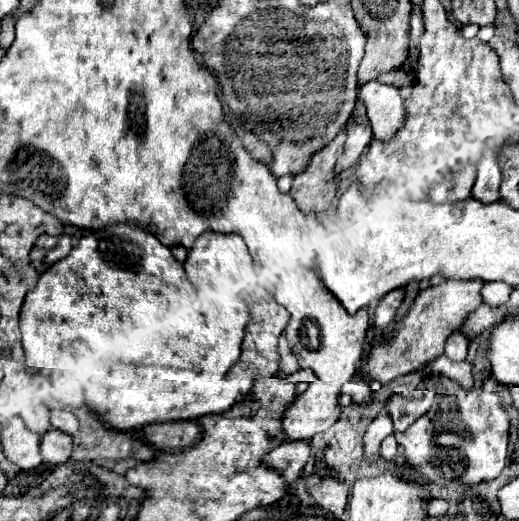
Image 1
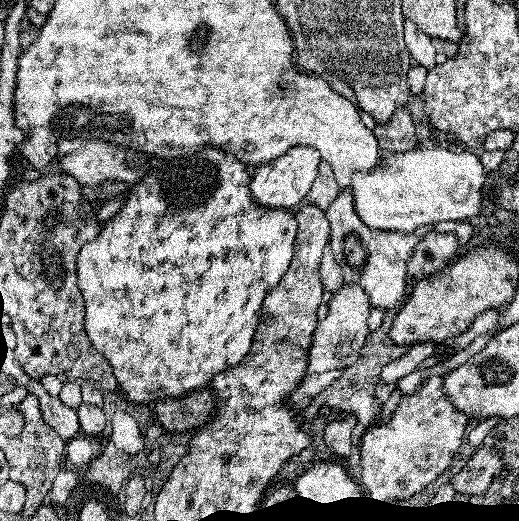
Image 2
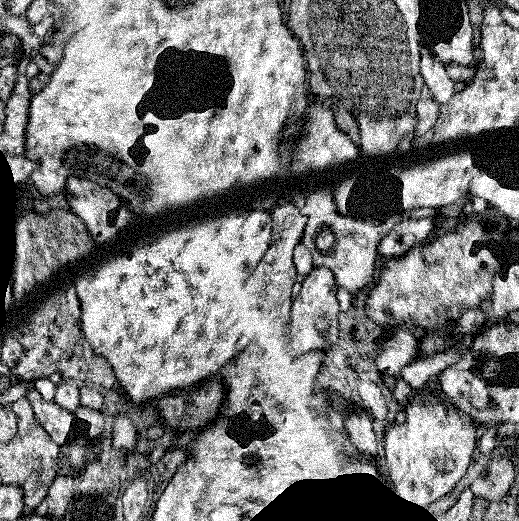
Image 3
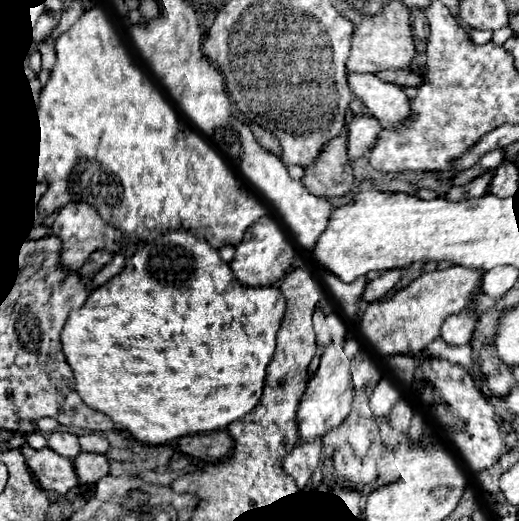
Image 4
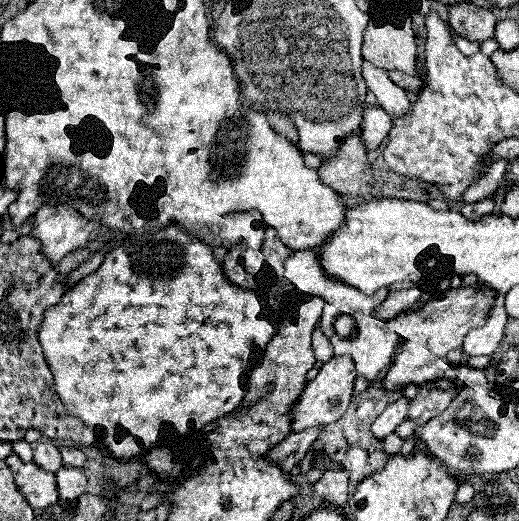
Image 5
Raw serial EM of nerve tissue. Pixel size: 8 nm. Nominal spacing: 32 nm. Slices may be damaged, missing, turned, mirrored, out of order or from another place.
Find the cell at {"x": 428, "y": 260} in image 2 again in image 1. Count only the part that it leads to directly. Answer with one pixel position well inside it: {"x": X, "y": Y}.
{"x": 386, "y": 312}

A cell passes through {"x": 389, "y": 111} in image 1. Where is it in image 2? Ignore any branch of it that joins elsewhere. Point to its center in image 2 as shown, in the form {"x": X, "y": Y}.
{"x": 420, "y": 46}

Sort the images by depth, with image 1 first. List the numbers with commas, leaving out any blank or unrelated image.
1, 4, 5, 3, 2

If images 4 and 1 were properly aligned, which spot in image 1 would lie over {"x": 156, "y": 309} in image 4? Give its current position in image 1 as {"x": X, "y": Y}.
{"x": 104, "y": 288}

